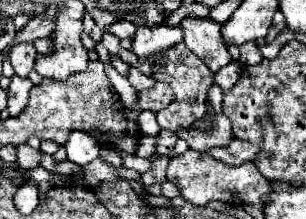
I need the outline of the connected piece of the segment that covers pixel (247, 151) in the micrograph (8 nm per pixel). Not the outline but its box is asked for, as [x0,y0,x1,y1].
[207,139,259,165]

